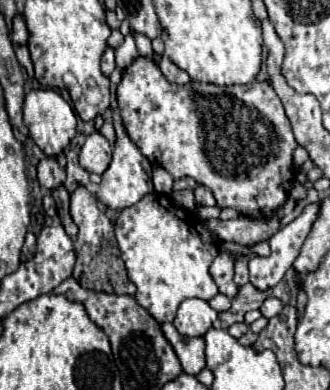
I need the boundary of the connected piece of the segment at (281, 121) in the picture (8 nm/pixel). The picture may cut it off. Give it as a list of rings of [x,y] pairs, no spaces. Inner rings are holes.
[[[139,56],[129,68],[123,70],[117,100],[127,134],[137,144],[141,154],[151,164],[165,168],[175,180],[189,176],[207,186],[213,192],[219,208],[233,208],[249,218],[269,218],[269,214],[285,204],[295,182],[293,150],[297,148],[297,142],[291,132],[289,118],[285,116],[285,108],[281,106],[281,100],[277,98],[269,80],[253,80],[249,86],[201,84],[199,108],[199,86],[193,82],[185,86],[171,84],[155,62]]]

